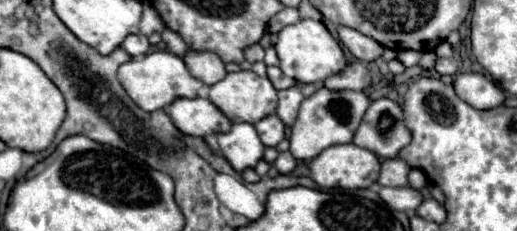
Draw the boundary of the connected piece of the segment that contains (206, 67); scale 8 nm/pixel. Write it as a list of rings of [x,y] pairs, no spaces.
[[[188,48],[186,54],[182,56],[188,72],[202,80],[206,86],[212,86],[216,82],[220,82],[224,76],[226,76],[226,68],[224,68],[224,62],[214,54],[214,52],[198,52],[198,50],[192,50]]]

